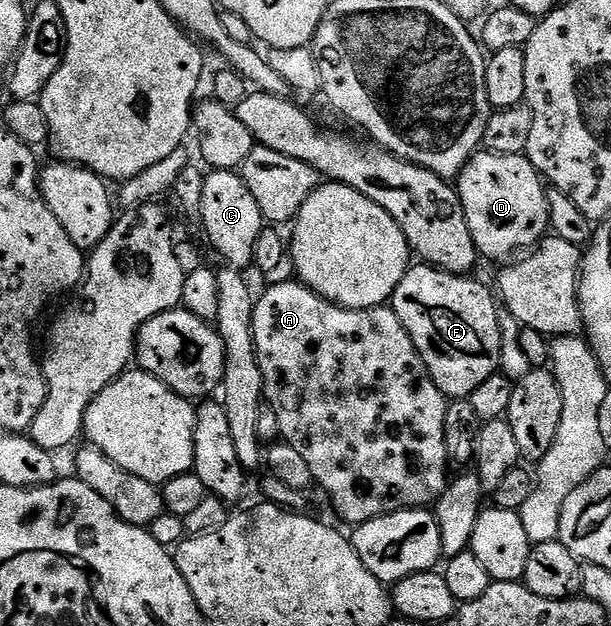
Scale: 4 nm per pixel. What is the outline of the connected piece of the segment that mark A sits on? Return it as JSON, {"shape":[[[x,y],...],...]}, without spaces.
{"shape":[[[292,282],[292,284],[275,284],[262,297],[255,301],[253,314],[253,338],[255,353],[263,375],[263,390],[266,403],[275,411],[275,420],[279,423],[282,439],[293,450],[305,458],[311,471],[311,479],[316,485],[320,484],[331,495],[335,508],[348,520],[351,526],[363,524],[387,512],[397,512],[401,508],[421,508],[438,501],[449,483],[447,463],[449,457],[445,446],[445,414],[447,413],[448,397],[433,382],[427,372],[425,362],[419,356],[419,351],[413,346],[413,338],[401,326],[401,318],[389,306],[377,308],[342,308],[339,304],[330,304],[324,296],[317,295],[312,288]]]}

